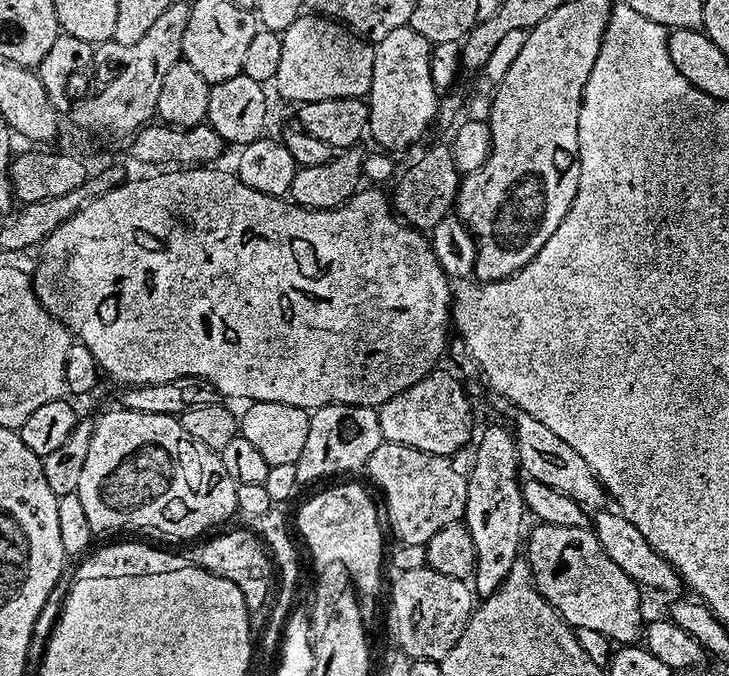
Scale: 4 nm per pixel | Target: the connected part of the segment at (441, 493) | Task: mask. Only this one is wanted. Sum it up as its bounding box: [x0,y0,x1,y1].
[366,442,468,547]

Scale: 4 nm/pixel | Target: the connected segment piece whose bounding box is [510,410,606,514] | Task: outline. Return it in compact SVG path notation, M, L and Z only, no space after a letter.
M522 410L513 411L511 414L513 416L510 431L513 439L516 440L516 453L521 473L529 480L550 486L559 494L573 499L589 514L601 511L606 504L606 493L600 484L600 479L590 470L586 458L582 458L582 454L578 454L578 450L574 450L574 446L562 442L562 438L558 438L558 434L546 430L546 426L542 426L542 422L538 422L538 418L530 418L530 414L526 414Z

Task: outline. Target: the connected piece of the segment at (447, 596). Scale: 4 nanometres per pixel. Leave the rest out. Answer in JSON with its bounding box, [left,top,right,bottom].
[392,566,474,660]

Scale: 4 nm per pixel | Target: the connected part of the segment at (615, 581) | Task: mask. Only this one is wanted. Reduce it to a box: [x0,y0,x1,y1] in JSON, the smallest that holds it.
[526,523,641,637]

